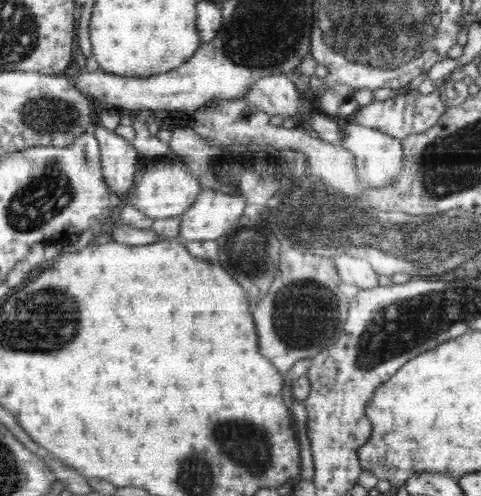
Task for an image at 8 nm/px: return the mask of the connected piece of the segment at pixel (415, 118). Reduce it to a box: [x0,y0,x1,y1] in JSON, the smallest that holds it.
[352,83,447,140]

